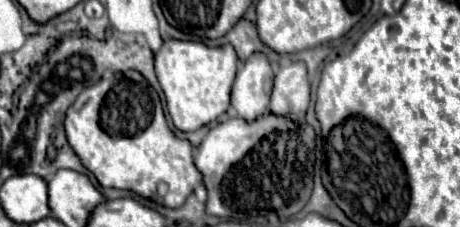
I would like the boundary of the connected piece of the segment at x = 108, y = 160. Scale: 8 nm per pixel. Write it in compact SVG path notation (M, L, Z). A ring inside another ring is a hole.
M138 72L134 80L128 74L112 74L84 88L66 112L64 130L70 148L102 188L130 190L166 208L178 208L202 182L192 162L192 144L172 134L156 90ZM160 182L168 186L164 198L156 194Z

